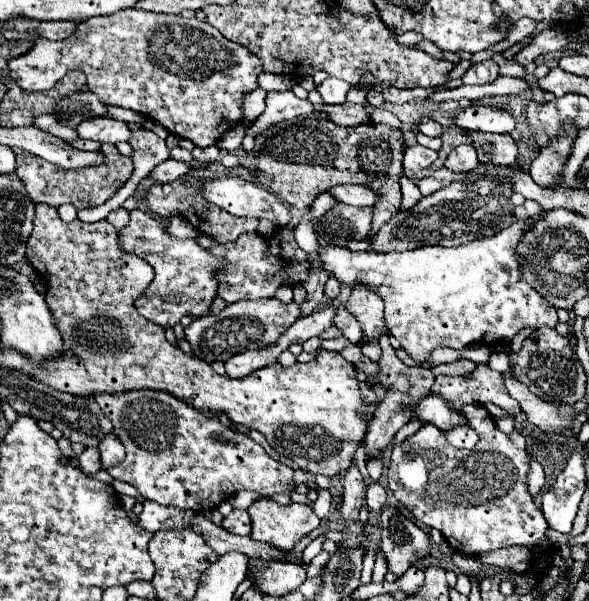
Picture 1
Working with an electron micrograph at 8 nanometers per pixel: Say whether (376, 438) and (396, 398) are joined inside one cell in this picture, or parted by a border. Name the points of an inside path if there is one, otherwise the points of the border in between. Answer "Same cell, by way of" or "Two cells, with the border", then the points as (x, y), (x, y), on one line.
Same cell, by way of (385, 417)

